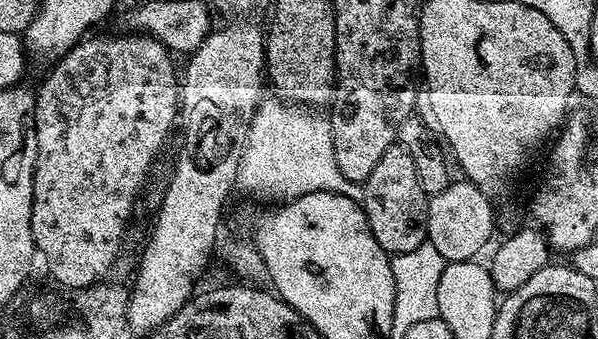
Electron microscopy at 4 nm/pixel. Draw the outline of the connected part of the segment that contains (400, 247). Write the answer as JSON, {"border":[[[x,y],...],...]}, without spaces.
{"border":[[[393,145],[382,153],[382,161],[374,165],[374,173],[362,185],[364,199],[362,206],[370,233],[374,233],[374,241],[382,245],[389,257],[411,253],[425,243],[427,233],[428,201],[430,196],[422,189],[418,181],[418,169],[414,169],[414,161],[410,153],[399,145]]]}

